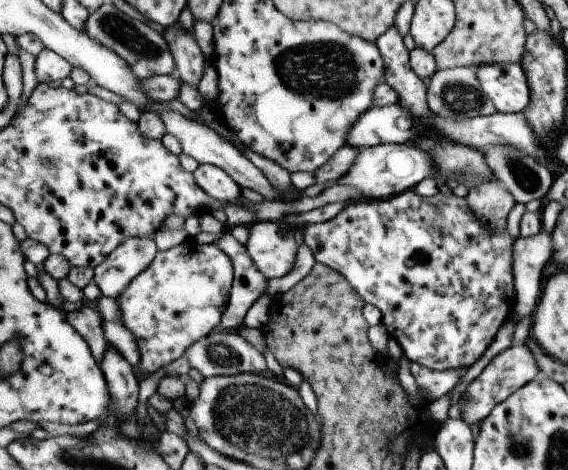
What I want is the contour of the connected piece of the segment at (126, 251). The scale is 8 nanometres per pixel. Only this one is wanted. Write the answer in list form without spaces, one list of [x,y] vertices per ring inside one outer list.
[[[128,239],[104,263],[95,268],[95,283],[100,289],[101,294],[118,299],[122,293],[132,285],[134,279],[144,273],[156,261],[158,247],[154,239]]]

